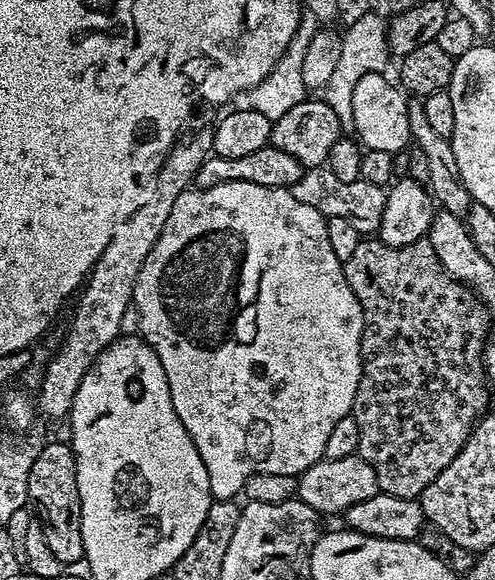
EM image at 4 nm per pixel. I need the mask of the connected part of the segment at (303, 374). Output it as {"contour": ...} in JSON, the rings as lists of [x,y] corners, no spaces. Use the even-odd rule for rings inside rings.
{"contour":[[[225,182],[224,184],[216,184],[207,190],[188,188],[178,197],[176,204],[172,204],[172,212],[164,224],[164,232],[160,232],[148,260],[144,260],[144,264],[140,268],[140,276],[134,285],[134,303],[140,310],[140,334],[146,339],[146,343],[154,349],[156,356],[160,356],[160,364],[164,364],[164,376],[168,376],[168,388],[172,392],[172,402],[176,408],[176,414],[180,416],[186,431],[192,436],[192,440],[200,452],[200,460],[204,460],[204,468],[208,468],[210,493],[215,499],[230,500],[238,496],[234,494],[241,495],[245,491],[246,481],[253,474],[292,474],[297,476],[312,464],[322,461],[332,428],[336,428],[336,424],[340,424],[340,420],[347,417],[354,409],[354,397],[362,379],[362,330],[366,326],[366,321],[362,315],[360,300],[352,292],[352,288],[346,279],[344,263],[336,256],[336,252],[332,252],[332,243],[328,240],[326,220],[326,215],[316,208],[312,208],[312,204],[303,204],[302,201],[296,200],[296,196],[289,189],[281,186],[264,188],[260,184]]]}

